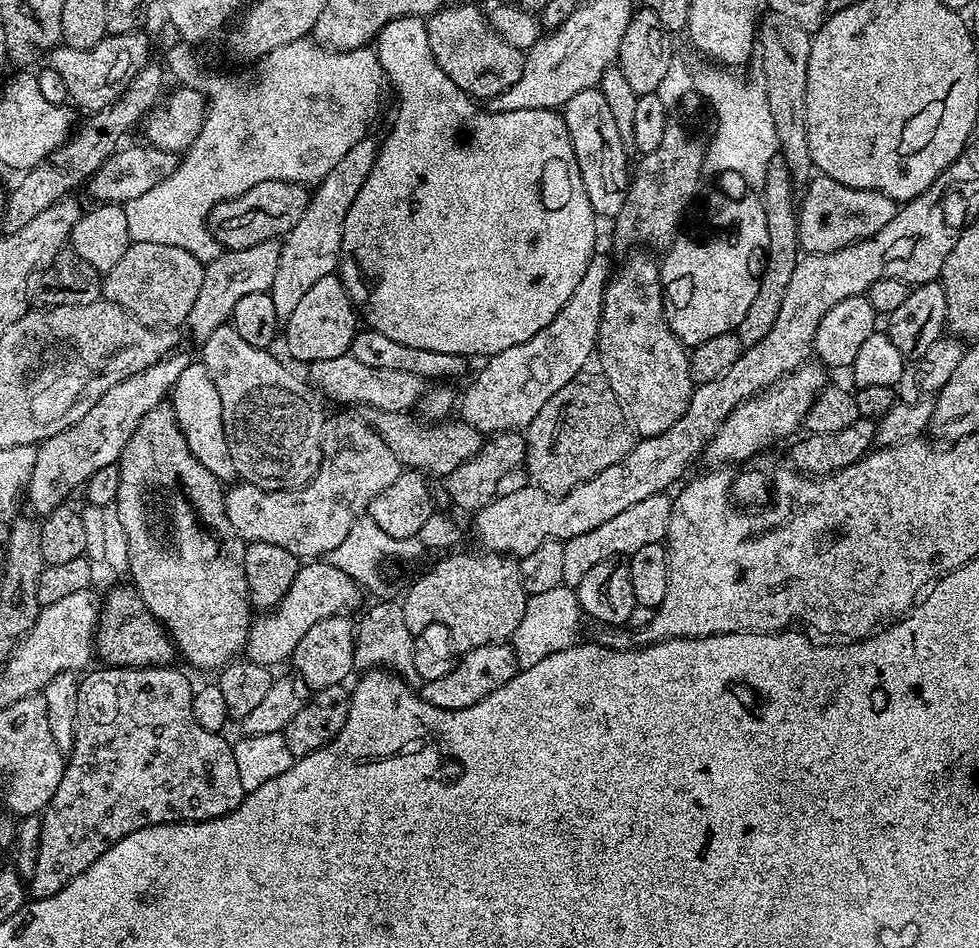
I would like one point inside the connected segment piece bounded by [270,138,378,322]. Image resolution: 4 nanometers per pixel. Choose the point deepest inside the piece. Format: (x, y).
(310, 251)

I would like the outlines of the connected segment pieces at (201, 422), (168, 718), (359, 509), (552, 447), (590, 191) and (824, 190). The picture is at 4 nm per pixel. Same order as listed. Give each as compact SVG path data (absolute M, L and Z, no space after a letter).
M192 360L186 366L172 387L170 403L183 437L186 438L188 449L198 458L198 462L222 482L233 481L237 475L222 426L222 402L219 401L218 390L215 389L203 361Z
M100 666L97 672L89 671L88 677L80 680L78 690L78 722L74 726L74 746L67 753L64 765L64 777L58 782L58 790L54 790L54 798L46 805L40 820L40 845L36 848L36 865L32 868L32 884L30 880L30 896L33 900L50 898L62 890L78 874L82 874L106 850L114 846L126 834L134 834L134 830L142 830L146 826L158 826L159 824L183 824L186 820L213 820L219 816L225 816L234 811L245 798L242 781L238 778L238 766L234 763L232 744L224 741L225 738L219 732L202 730L198 722L194 722L194 710L192 709L192 694L194 684L191 684L176 666L149 666L147 668L114 668Z
M340 410L336 417L329 419L322 429L320 462L315 469L316 477L305 488L282 492L267 492L253 484L236 482L227 489L224 497L224 509L230 518L230 526L245 542L274 542L290 554L301 558L324 558L342 544L342 538L350 534L356 521L368 511L368 504L390 482L398 479L402 471L400 460L394 456L390 446L372 428L367 419L359 420L356 416L347 416L347 411Z
M585 370L578 373L542 410L534 422L530 422L526 429L526 471L528 479L535 487L547 492L550 496L565 496L574 486L594 478L594 474L602 474L606 466L614 466L631 450L634 443L632 425L622 414L622 406L618 398L614 398L614 390L610 390L610 382L596 370Z
M594 87L574 94L574 98L564 104L562 115L566 130L570 134L570 142L574 146L574 158L578 162L582 182L586 186L586 198L590 198L590 206L596 211L597 217L616 217L618 210L622 210L622 202L626 202L628 193L630 152L624 147L618 134L614 113L610 111L606 98L602 98L599 87Z
M823 174L813 175L803 192L804 201L799 201L796 225L801 249L808 254L830 254L870 238L894 218L898 207L897 201L886 194L842 186L842 182L834 182L834 178Z

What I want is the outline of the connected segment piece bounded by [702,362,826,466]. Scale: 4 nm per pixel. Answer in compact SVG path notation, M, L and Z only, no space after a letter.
M816 362L799 364L794 371L765 388L763 392L739 404L704 448L702 460L708 463L705 465L724 466L735 460L748 460L755 452L770 447L775 440L784 440L791 432L801 431L814 398L818 398L818 394L826 386L823 371L825 369Z

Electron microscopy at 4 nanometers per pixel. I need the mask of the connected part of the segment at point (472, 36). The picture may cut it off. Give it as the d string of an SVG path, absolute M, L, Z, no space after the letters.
M449 3L447 8L439 8L427 17L426 23L428 45L436 65L447 74L450 82L454 82L454 86L477 101L487 102L502 94L502 90L510 90L510 86L522 76L525 53L510 46L510 42L502 42L488 23L487 15L474 5Z

